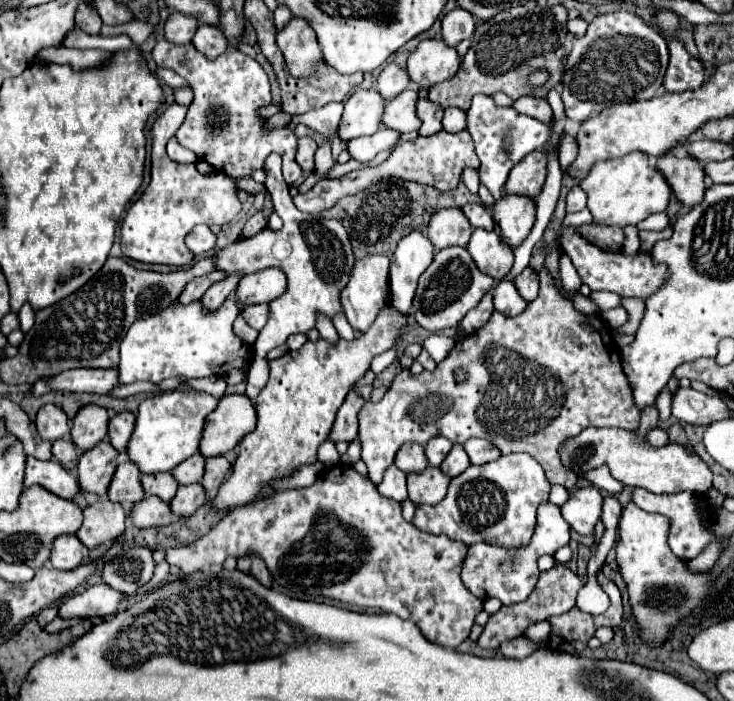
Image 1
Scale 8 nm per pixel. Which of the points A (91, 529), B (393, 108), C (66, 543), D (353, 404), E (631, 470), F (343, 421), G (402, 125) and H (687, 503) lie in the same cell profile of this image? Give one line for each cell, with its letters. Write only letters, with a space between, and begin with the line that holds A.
A
B G
C
D F
E
H

